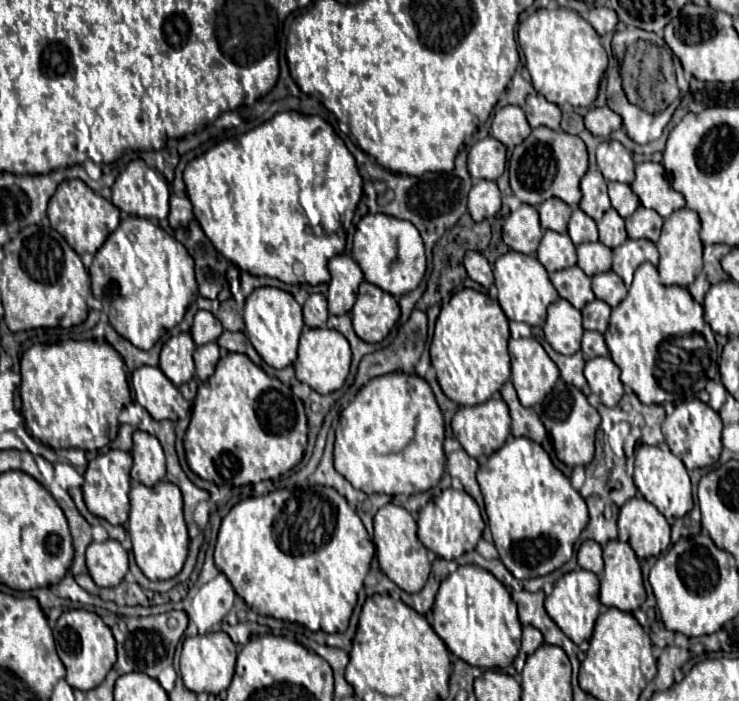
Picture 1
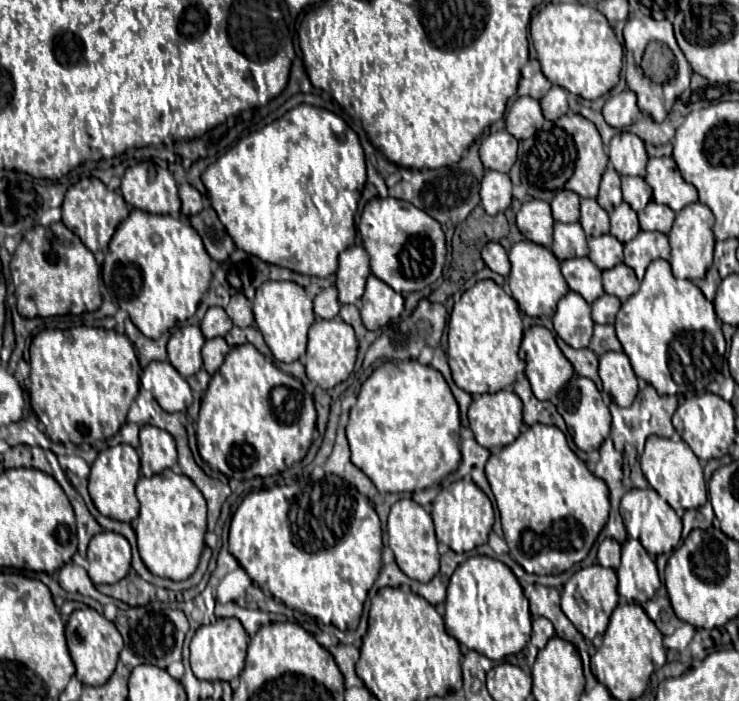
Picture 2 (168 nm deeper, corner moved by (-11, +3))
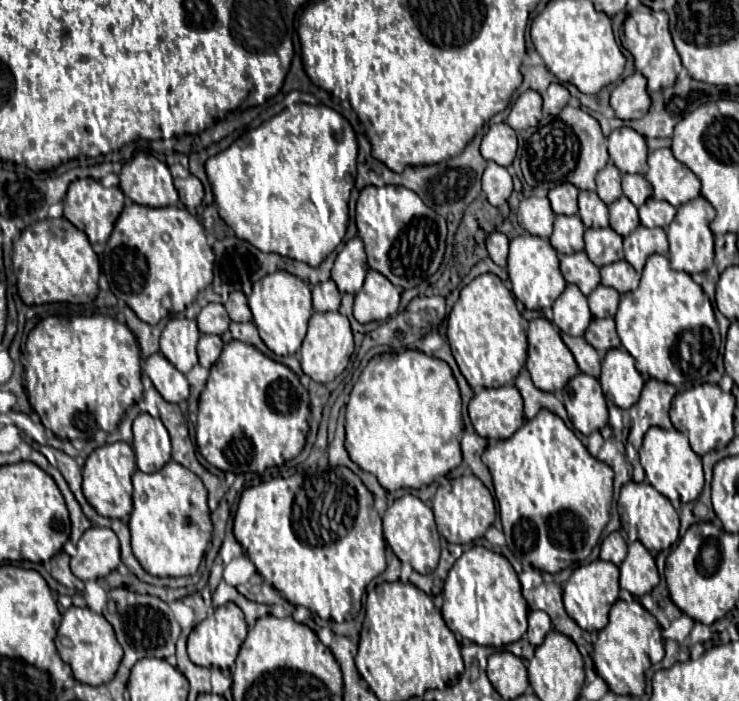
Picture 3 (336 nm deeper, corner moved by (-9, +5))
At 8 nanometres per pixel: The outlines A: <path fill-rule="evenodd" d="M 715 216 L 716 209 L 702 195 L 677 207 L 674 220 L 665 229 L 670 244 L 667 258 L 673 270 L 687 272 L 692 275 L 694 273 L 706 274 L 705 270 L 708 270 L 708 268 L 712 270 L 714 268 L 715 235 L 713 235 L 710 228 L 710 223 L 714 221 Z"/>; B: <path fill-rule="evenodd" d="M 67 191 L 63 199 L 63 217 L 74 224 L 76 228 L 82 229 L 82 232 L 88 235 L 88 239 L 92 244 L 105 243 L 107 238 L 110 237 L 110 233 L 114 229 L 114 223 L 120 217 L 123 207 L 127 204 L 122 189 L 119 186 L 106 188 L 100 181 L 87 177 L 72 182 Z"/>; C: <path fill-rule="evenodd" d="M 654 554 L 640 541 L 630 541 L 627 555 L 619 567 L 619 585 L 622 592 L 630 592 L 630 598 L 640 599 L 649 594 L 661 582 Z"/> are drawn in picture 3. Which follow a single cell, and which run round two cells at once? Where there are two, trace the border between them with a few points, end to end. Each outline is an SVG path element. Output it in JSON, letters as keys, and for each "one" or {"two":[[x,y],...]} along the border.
{"A":"one","B":"one","C":"one"}

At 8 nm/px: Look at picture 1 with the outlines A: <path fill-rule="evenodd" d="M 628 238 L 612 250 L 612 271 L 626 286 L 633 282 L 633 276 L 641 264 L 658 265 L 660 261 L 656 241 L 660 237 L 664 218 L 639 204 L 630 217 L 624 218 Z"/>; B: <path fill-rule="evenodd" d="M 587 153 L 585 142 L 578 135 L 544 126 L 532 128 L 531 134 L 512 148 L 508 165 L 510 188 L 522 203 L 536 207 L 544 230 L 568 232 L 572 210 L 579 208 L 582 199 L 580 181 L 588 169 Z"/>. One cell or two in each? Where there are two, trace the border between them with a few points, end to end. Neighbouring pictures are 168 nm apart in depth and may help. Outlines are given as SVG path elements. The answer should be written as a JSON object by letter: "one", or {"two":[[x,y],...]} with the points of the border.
{"A":{"two":[[628,238],[645,238],[655,244]]},"B":{"two":[[536,208],[545,199],[556,196],[572,209]]}}

